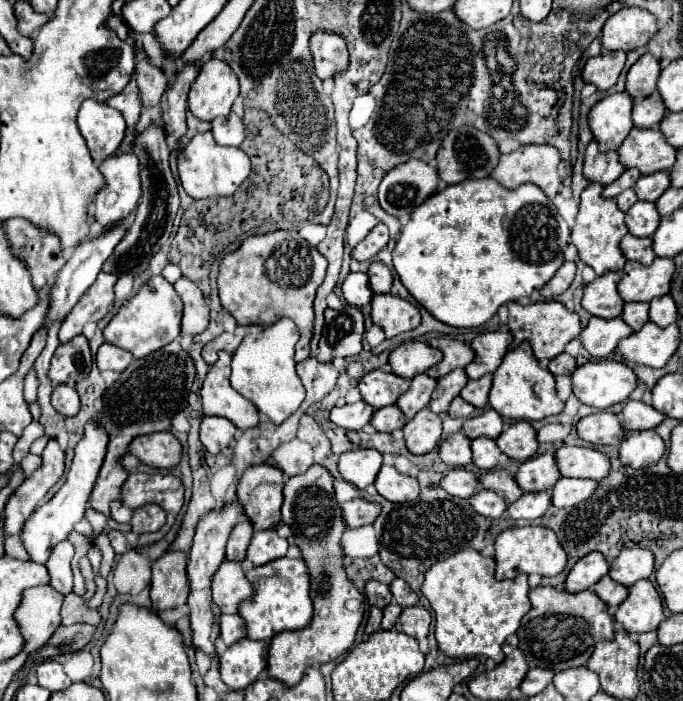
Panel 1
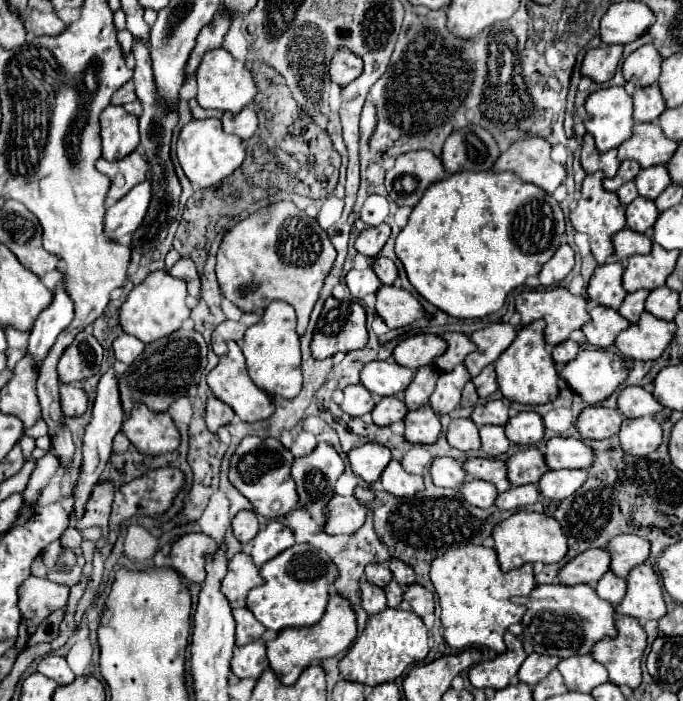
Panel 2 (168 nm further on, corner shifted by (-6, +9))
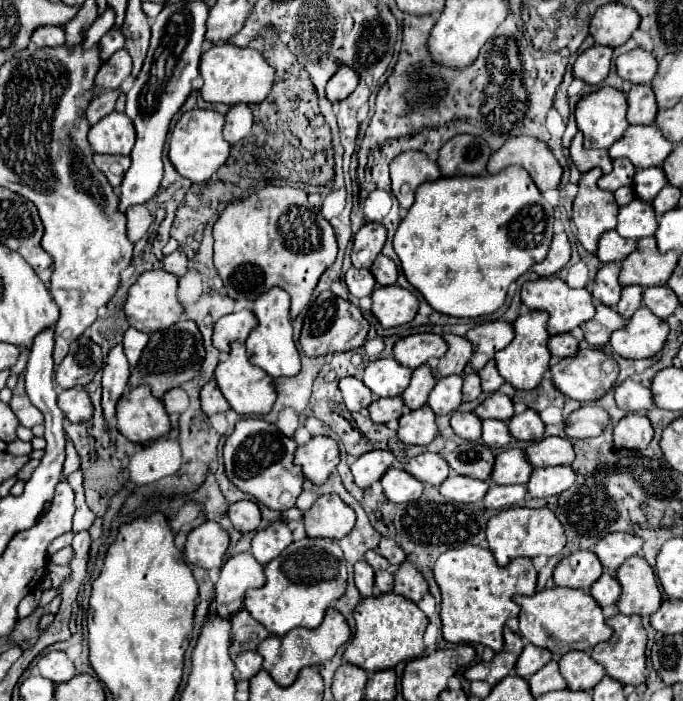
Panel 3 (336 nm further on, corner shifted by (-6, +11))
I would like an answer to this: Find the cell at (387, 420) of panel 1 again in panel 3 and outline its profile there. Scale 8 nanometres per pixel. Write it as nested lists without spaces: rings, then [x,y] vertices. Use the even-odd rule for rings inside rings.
[[[378,398],[368,406],[370,420],[374,424],[386,424],[390,420],[398,420],[404,414],[402,398]]]

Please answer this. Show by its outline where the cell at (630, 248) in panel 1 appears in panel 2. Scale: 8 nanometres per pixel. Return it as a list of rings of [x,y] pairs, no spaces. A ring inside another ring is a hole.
[[[628,228],[612,236],[612,244],[616,246],[616,254],[620,258],[630,258],[634,254],[650,254],[652,250],[652,238],[648,238],[646,234],[636,234]]]

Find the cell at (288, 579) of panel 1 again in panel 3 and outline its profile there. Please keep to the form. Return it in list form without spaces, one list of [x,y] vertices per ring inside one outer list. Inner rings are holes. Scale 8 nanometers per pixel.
[[[302,538],[292,542],[276,560],[266,564],[266,584],[246,592],[244,608],[268,628],[274,636],[284,636],[292,628],[318,628],[332,602],[346,590],[346,560],[336,540],[330,538]]]

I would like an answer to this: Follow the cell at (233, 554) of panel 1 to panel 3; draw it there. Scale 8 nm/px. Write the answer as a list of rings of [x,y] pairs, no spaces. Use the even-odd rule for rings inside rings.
[[[240,500],[230,504],[228,508],[228,518],[234,524],[236,530],[240,532],[252,532],[260,524],[260,510],[254,502],[250,500]]]

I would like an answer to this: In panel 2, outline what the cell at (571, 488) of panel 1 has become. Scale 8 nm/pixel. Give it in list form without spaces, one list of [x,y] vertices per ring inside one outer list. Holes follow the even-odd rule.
[[[550,470],[540,478],[538,488],[546,498],[564,500],[572,496],[586,482],[586,478],[588,470]]]

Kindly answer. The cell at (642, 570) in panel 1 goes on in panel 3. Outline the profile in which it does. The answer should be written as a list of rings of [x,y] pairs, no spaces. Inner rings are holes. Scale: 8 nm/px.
[[[614,532],[596,542],[594,554],[602,562],[604,570],[614,574],[626,558],[636,556],[640,550],[642,550],[642,540],[638,536],[632,536],[628,532]]]

